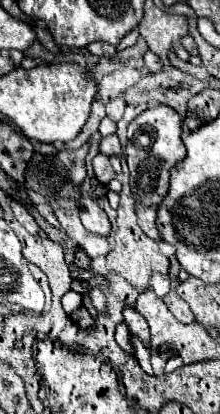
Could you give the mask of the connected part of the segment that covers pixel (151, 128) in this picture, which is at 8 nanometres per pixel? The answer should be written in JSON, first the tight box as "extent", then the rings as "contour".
{"extent":[125,106,185,206],"contour":[[[155,106],[141,112],[127,128],[125,160],[131,172],[131,194],[143,206],[159,206],[169,192],[169,174],[175,164],[185,160],[185,144],[181,140],[181,116],[169,106]]]}

